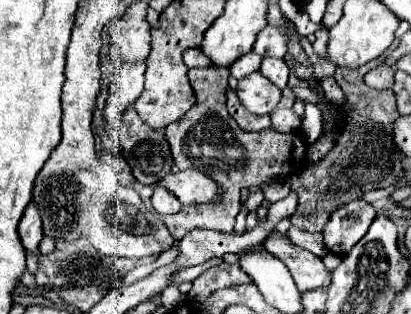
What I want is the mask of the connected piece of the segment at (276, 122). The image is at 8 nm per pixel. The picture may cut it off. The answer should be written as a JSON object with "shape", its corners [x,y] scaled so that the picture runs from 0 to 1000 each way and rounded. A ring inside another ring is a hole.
{"shape":[[[672,347],[662,354],[662,411],[696,424],[696,417],[725,417],[730,411],[730,379],[715,366],[710,347]]]}

